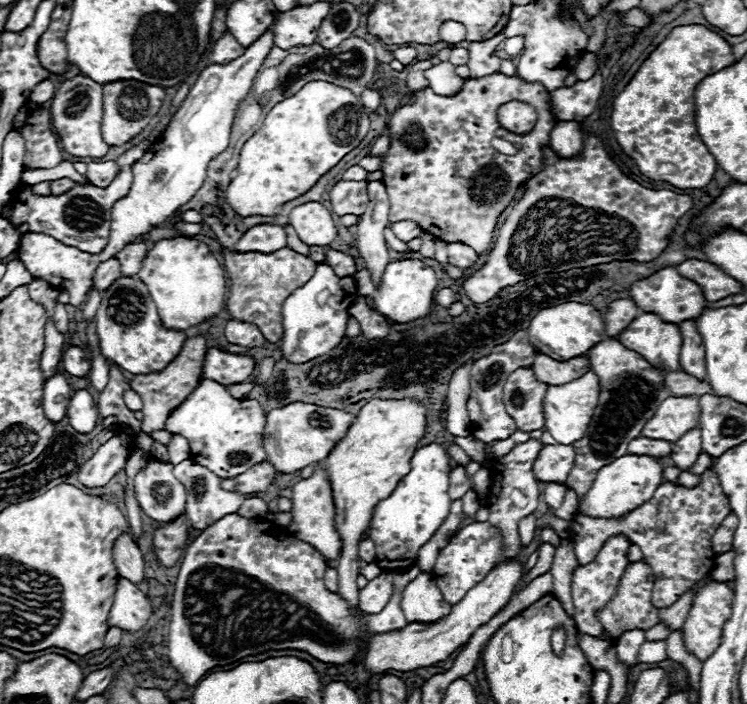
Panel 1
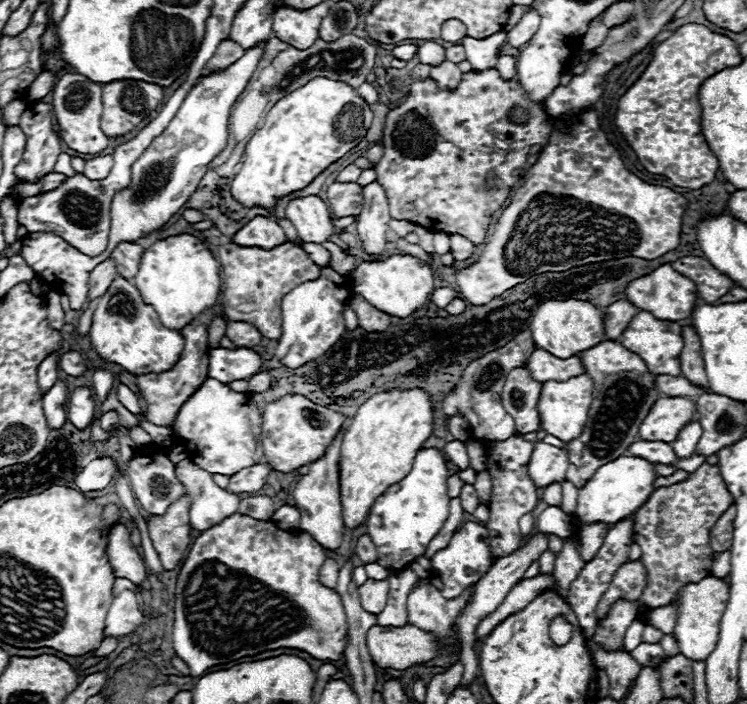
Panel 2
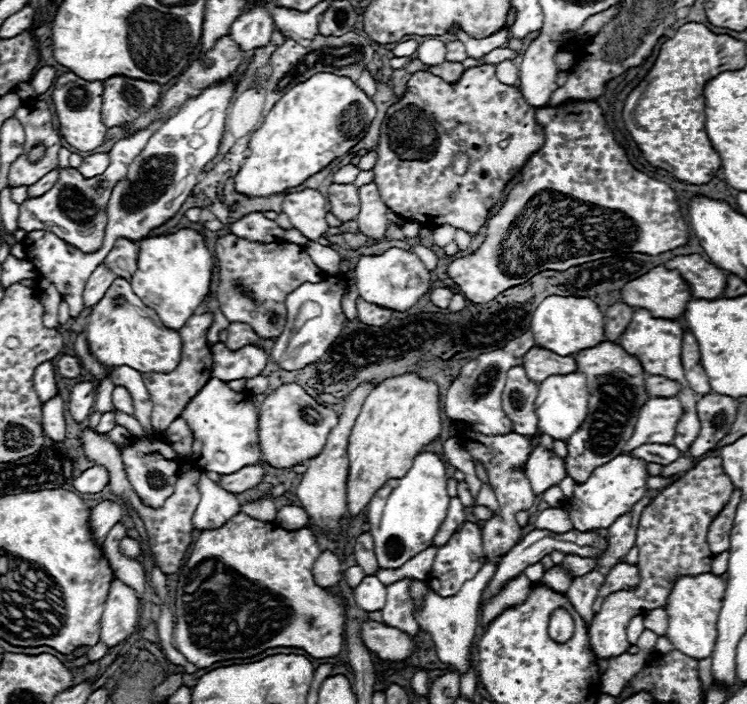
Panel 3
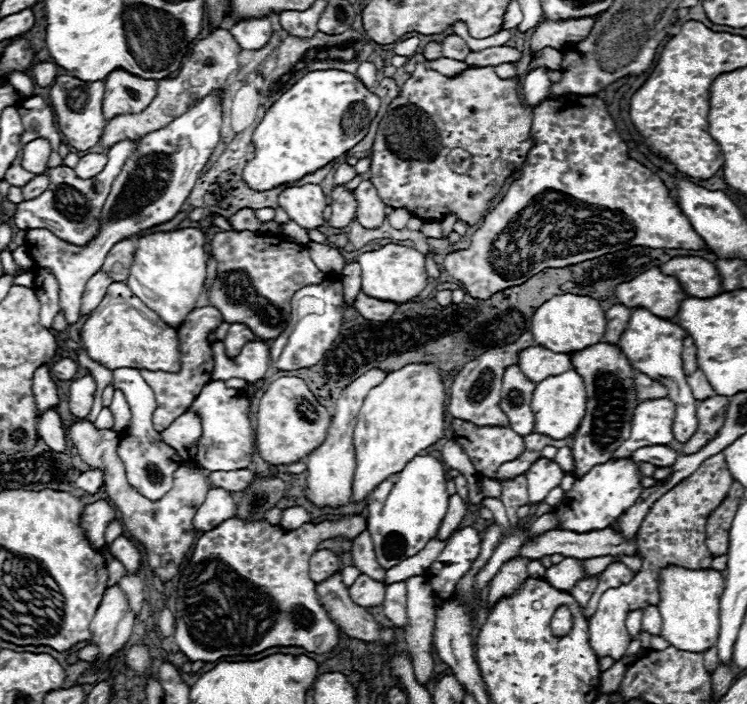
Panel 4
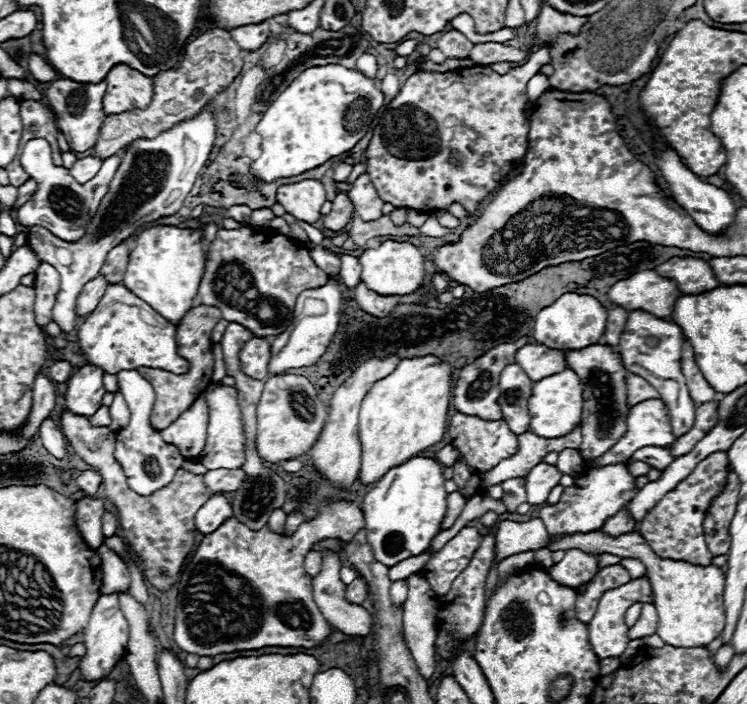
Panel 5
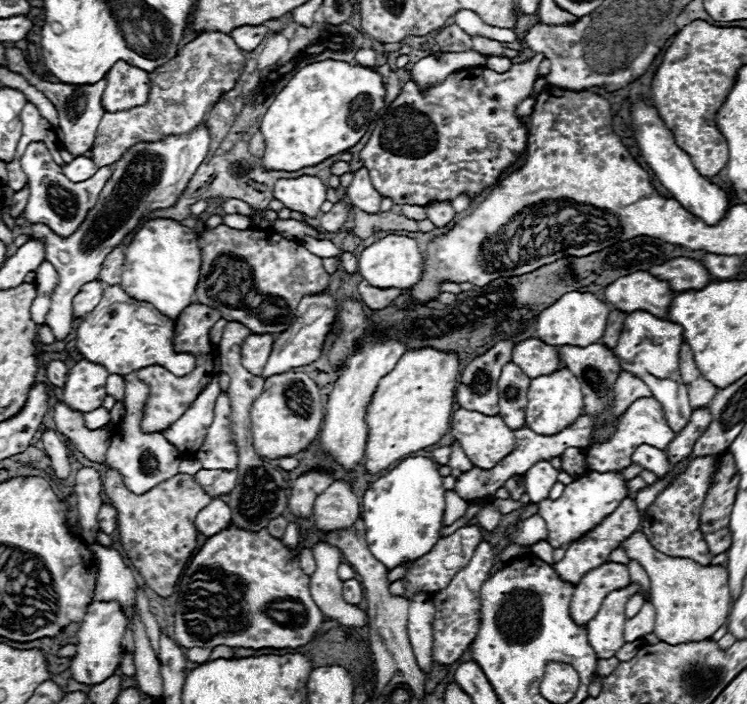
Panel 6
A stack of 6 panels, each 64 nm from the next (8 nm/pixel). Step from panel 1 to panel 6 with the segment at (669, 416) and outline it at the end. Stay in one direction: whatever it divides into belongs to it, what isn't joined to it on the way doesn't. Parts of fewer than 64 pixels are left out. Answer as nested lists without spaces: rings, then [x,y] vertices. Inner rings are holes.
[[[638,398],[634,400],[634,404],[630,404],[630,408],[626,408],[626,412],[620,416],[618,420],[618,428],[614,430],[614,436],[602,444],[594,444],[590,448],[586,448],[586,458],[588,458],[588,466],[590,470],[596,472],[616,472],[622,470],[626,466],[632,464],[632,454],[640,444],[650,444],[656,448],[666,448],[666,444],[670,444],[670,440],[676,434],[670,430],[662,406],[658,400],[654,398]]]

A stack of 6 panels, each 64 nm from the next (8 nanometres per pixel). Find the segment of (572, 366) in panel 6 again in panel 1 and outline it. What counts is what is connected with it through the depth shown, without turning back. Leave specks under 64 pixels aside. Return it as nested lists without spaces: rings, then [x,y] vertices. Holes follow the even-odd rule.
[[[606,338],[598,342],[584,356],[588,356],[590,370],[600,380],[600,396],[598,396],[598,416],[594,408],[594,416],[588,424],[586,434],[582,436],[582,440],[572,444],[576,458],[574,458],[574,468],[566,478],[566,486],[570,486],[578,494],[578,498],[586,494],[586,490],[592,486],[596,478],[596,472],[602,466],[626,454],[630,440],[634,440],[634,436],[640,436],[646,420],[650,420],[658,404],[670,396],[670,390],[662,386],[664,372],[654,370],[642,356],[630,352],[616,338]]]

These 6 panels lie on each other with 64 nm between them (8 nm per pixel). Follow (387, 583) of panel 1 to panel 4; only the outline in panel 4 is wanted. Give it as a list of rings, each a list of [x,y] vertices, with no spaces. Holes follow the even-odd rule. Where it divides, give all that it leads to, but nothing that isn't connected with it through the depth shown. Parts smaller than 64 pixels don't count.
[[[360,574],[356,578],[356,582],[348,588],[350,598],[354,600],[354,604],[368,608],[368,606],[378,606],[384,602],[384,584]]]

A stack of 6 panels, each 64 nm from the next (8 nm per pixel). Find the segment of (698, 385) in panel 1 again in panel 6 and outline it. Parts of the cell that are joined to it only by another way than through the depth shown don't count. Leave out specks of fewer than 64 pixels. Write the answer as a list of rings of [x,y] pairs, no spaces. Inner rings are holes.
[[[622,372],[614,384],[614,402],[610,406],[610,414],[618,418],[634,400],[644,398],[644,396],[650,396],[648,386],[640,378],[628,372]]]

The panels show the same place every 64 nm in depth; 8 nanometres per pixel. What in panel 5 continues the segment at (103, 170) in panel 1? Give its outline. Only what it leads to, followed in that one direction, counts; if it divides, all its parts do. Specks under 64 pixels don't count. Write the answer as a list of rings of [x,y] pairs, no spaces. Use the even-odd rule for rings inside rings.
[[[86,156],[86,158],[78,158],[68,170],[74,176],[74,180],[86,182],[86,180],[90,180],[90,178],[96,176],[96,172],[100,170],[100,166],[102,166],[102,160],[94,158],[94,156]]]

